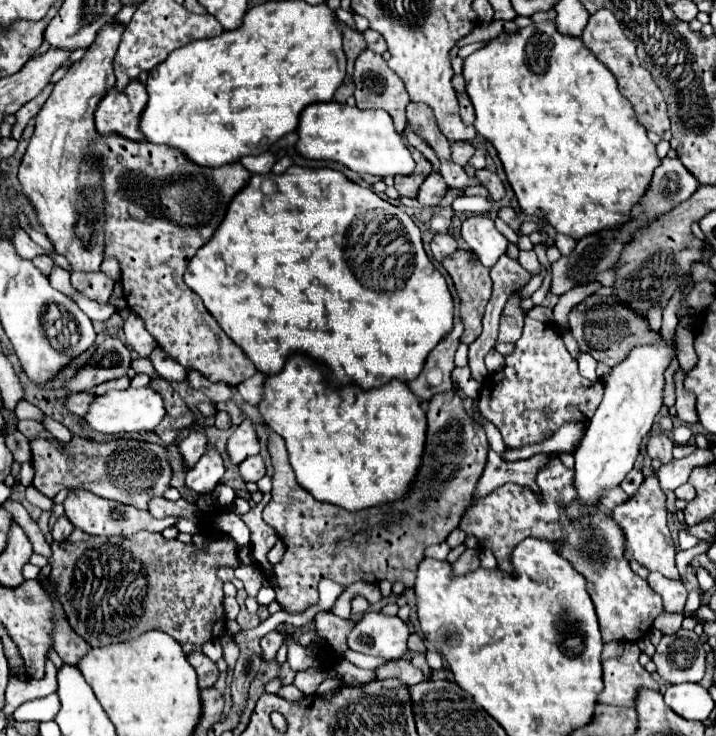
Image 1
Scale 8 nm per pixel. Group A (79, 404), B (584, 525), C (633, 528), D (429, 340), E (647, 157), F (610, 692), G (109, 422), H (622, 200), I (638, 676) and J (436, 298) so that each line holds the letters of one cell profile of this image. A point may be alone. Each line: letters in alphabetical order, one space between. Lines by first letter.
A
B
C
D J
E H
F I
G

